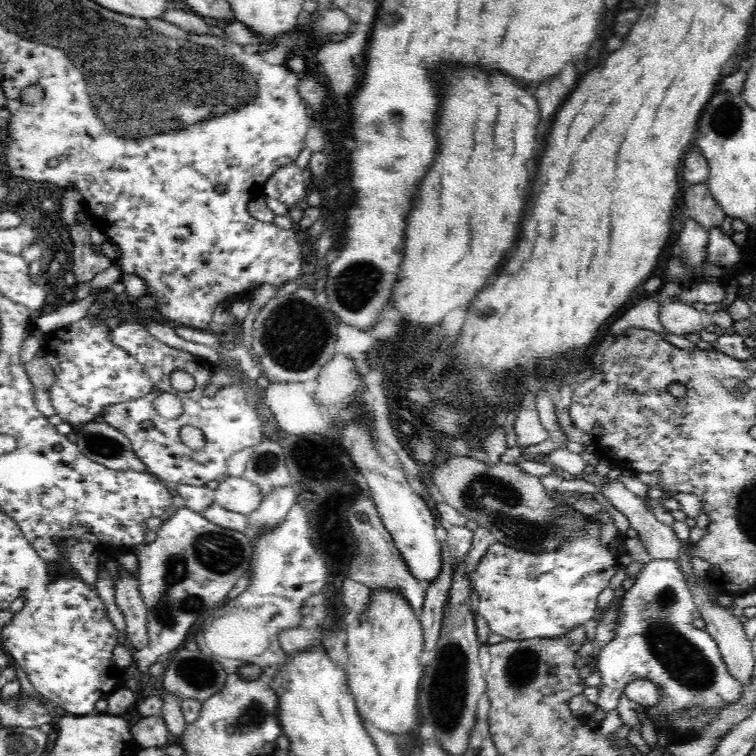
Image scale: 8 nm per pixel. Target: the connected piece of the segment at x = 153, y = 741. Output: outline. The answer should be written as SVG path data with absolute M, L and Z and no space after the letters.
M162 714L142 717L131 727L131 735L142 749L150 746L165 747L171 742L171 736Z

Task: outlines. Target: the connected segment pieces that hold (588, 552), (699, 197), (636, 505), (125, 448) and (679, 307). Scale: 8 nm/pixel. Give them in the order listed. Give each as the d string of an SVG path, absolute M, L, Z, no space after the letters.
M594 520L584 526L586 536L582 540L568 538L562 548L552 552L532 554L495 542L482 556L471 583L479 595L476 602L477 613L484 617L491 632L504 638L520 641L533 638L558 638L593 619L598 607L600 593L617 572L617 555L613 555L600 543L600 527Z
M706 181L690 185L684 193L685 215L698 221L709 232L711 228L727 224L727 214L714 199Z
M606 477L606 484L600 488L609 502L628 518L629 526L637 530L637 536L653 559L680 560L681 540L672 527L658 521L648 510L646 498L626 489L618 479Z
M102 420L88 422L77 430L77 448L94 462L114 470L146 472L146 465L120 430Z
M669 300L662 303L660 321L668 333L686 337L689 334L699 334L706 329L708 323L703 311L697 310L691 303Z

